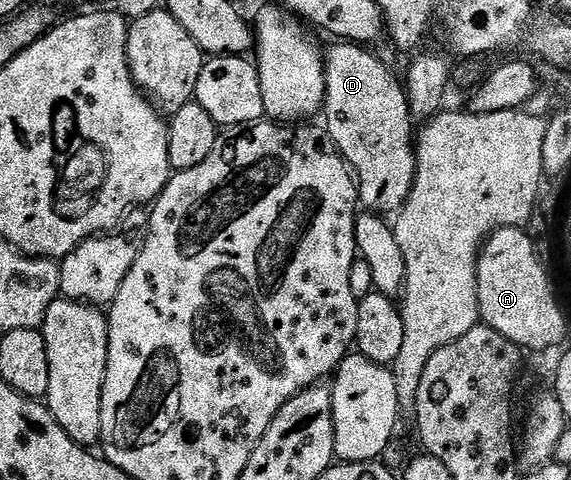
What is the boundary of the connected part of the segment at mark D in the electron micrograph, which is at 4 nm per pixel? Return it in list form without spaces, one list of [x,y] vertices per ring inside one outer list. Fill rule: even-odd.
[[[334,43],[329,50],[324,53],[324,60],[326,63],[326,100],[324,102],[324,114],[326,113],[326,122],[324,128],[331,141],[334,142],[335,149],[342,154],[342,158],[350,166],[358,187],[358,199],[363,210],[369,211],[375,215],[390,215],[402,208],[406,204],[408,195],[414,186],[414,174],[416,172],[416,125],[412,120],[410,111],[410,100],[406,98],[406,90],[403,82],[381,61],[378,57],[373,57],[369,53],[369,48],[363,47],[361,44],[355,43]]]

